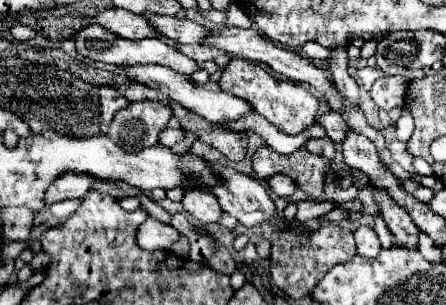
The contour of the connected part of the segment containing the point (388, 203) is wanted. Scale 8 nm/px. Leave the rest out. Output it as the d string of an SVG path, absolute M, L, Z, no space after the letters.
M371 184L373 190L373 198L379 206L379 212L387 224L387 228L393 232L393 236L397 238L397 244L403 246L411 246L417 248L417 236L419 236L419 228L413 224L413 220L409 218L409 212L405 208L401 208L387 190L377 188Z

